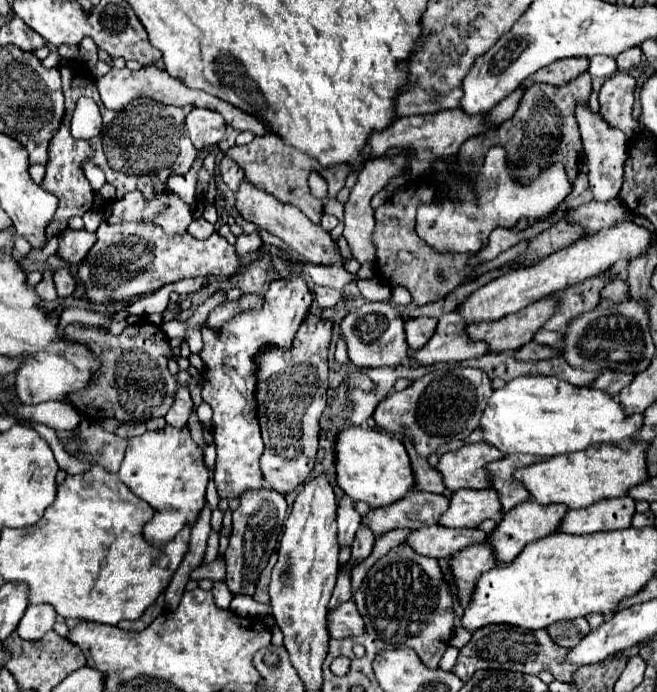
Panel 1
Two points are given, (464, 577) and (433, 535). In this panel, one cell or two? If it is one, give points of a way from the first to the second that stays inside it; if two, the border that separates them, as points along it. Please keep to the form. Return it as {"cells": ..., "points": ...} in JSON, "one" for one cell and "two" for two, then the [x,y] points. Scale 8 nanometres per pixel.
{"cells":"two","points":[[450,557],[456,555],[456,552],[466,549],[467,547],[470,547],[472,544],[486,542]]}

